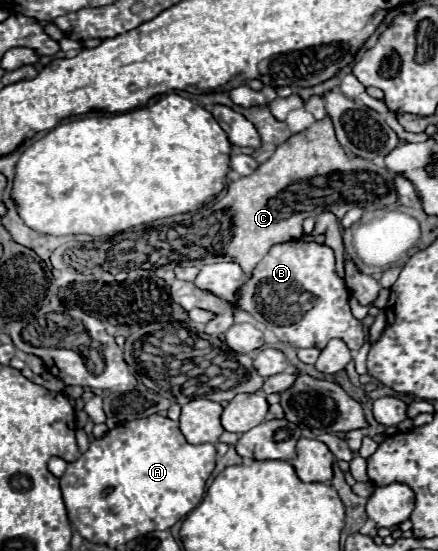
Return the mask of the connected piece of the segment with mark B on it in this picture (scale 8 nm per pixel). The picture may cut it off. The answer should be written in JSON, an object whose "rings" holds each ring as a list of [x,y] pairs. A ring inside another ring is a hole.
{"rings":[[[292,240],[280,242],[270,248],[270,252],[256,264],[252,276],[240,286],[236,292],[236,308],[248,312],[260,326],[268,328],[276,334],[278,340],[288,342],[296,348],[324,348],[328,340],[342,338],[350,350],[358,350],[364,342],[364,330],[360,320],[356,320],[350,312],[350,292],[346,288],[344,278],[340,278],[334,270],[334,252],[326,244]]]}

